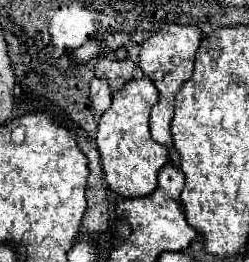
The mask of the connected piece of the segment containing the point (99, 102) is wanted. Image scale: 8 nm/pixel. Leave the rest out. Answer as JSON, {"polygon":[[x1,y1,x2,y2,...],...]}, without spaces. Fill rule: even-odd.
{"polygon":[[94,78,92,84,90,84,90,106,92,106,92,112,96,116,102,116,112,104,112,94,106,86,106,82]]}

